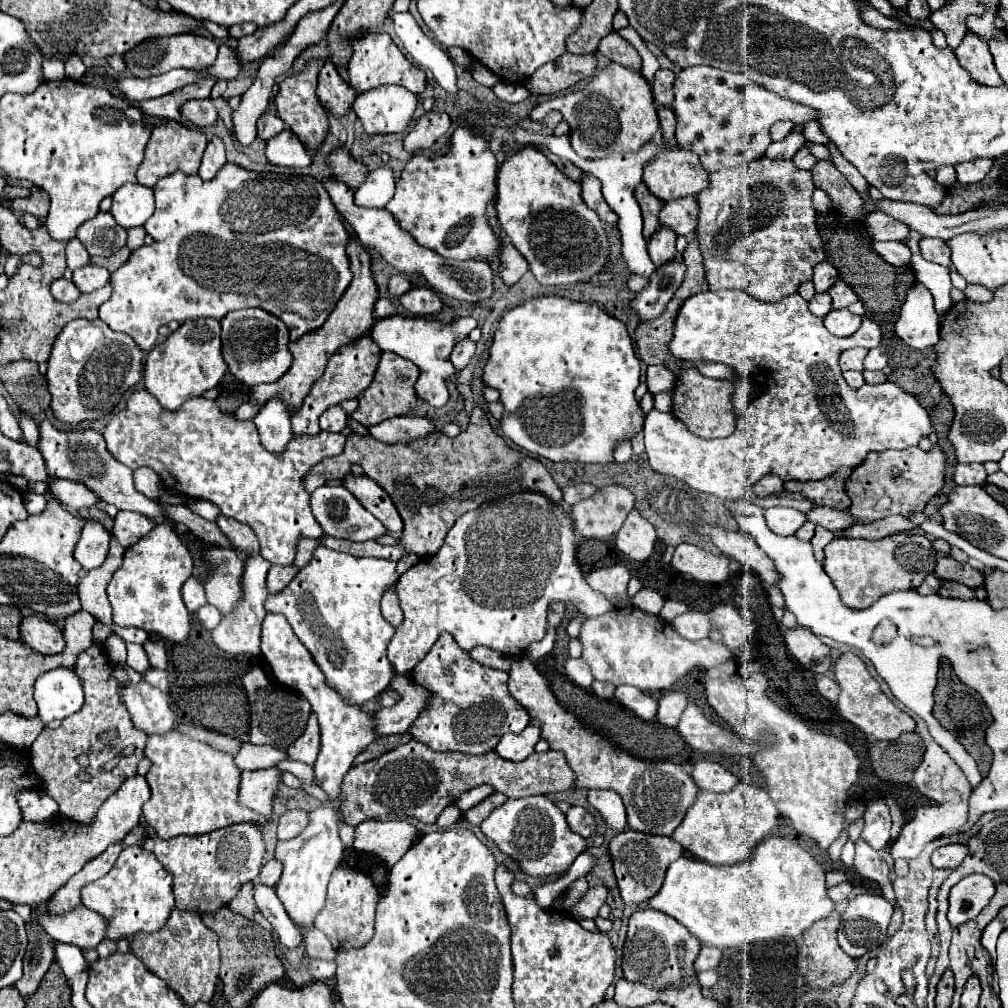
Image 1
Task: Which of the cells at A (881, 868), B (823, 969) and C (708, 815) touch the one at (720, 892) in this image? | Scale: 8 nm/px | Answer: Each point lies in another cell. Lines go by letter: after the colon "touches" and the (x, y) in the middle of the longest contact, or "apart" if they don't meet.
A: apart
B: touches (817, 921)
C: touches (729, 865)

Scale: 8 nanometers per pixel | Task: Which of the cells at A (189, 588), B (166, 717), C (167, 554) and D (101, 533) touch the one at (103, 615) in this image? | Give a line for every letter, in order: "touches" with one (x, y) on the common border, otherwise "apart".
A: apart
B: apart
C: touches (108, 584)
D: touches (104, 560)

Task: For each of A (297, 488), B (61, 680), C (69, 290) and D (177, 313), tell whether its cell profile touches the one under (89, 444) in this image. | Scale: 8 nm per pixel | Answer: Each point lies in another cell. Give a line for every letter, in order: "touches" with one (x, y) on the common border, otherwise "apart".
A: touches (114, 456)
B: apart
C: apart
D: apart

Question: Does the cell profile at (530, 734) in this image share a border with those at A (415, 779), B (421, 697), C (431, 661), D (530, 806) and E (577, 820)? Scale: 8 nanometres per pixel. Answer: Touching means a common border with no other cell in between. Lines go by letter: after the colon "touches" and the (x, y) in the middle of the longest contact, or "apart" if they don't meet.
A: touches (509, 759)
B: apart
C: touches (512, 733)
D: apart
E: apart

